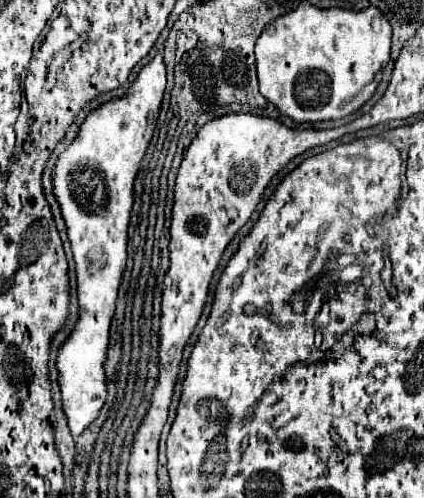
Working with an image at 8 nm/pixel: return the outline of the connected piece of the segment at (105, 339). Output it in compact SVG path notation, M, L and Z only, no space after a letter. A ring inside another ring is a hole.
M157 52L151 62L147 62L137 78L131 82L127 92L121 98L113 98L103 102L99 108L91 110L85 122L79 126L73 142L57 156L53 166L53 194L59 202L61 216L67 226L67 236L71 242L73 258L75 258L75 274L77 274L77 300L79 300L79 320L71 328L67 340L57 350L57 380L61 388L63 412L69 422L71 436L77 438L97 416L107 396L105 384L105 354L109 344L109 324L115 312L117 290L121 284L121 274L127 260L127 226L129 212L133 206L133 182L139 170L139 164L147 152L151 134L155 130L159 106L165 92L165 64L163 56Z

